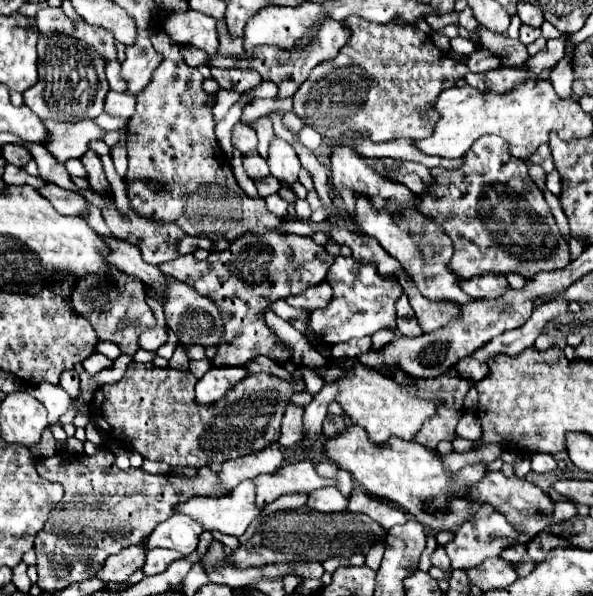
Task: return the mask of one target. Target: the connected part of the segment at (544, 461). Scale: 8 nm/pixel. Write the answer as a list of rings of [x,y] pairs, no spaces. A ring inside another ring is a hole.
[[[534,454],[532,456],[532,470],[534,472],[548,472],[554,468],[554,458],[548,454]]]

